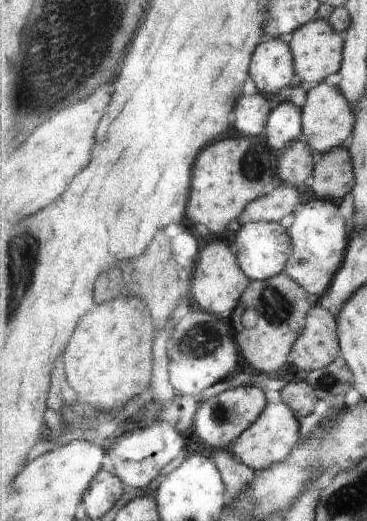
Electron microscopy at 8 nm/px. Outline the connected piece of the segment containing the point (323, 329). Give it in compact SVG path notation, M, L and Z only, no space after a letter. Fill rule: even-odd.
M316 302L310 310L307 327L290 355L290 363L299 370L312 371L329 367L342 356L338 318Z

